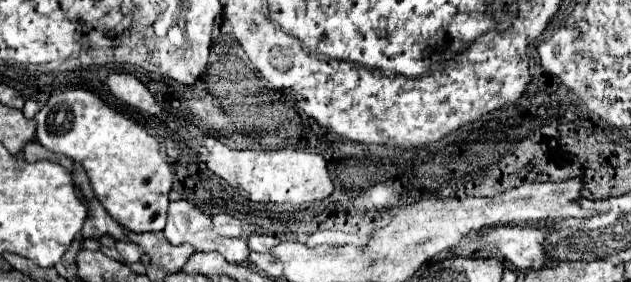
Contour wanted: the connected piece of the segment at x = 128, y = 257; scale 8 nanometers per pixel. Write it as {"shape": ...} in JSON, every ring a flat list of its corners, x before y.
{"shape":[[130,241,116,243,116,249,118,249,120,257,122,257,126,263,138,263,138,261,142,259,142,255,146,253,144,247,140,247,138,243,130,243]]}

